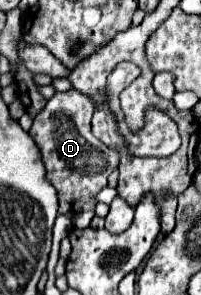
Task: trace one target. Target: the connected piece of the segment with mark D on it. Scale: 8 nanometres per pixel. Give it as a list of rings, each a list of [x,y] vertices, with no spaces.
[[[71,89],[67,93],[55,93],[53,99],[47,101],[45,109],[41,113],[37,113],[33,127],[29,131],[29,135],[35,139],[35,143],[41,149],[43,155],[43,163],[47,167],[47,179],[55,185],[59,199],[71,203],[71,207],[77,211],[89,211],[95,207],[93,197],[107,185],[107,177],[109,173],[119,165],[119,155],[113,149],[107,149],[105,143],[101,143],[99,139],[91,137],[91,115],[93,115],[93,105],[89,97],[83,97],[83,93]]]

